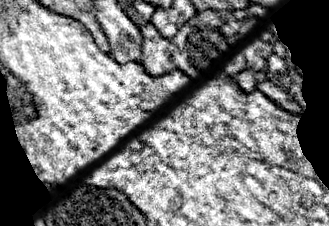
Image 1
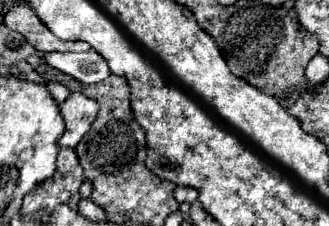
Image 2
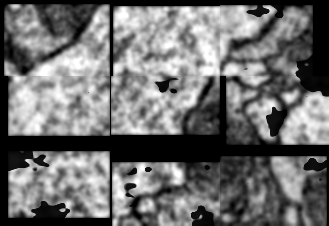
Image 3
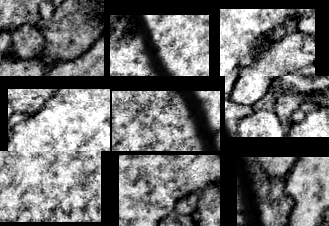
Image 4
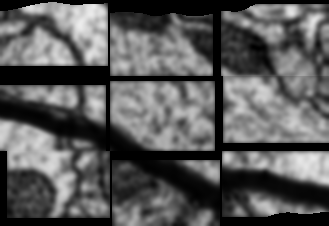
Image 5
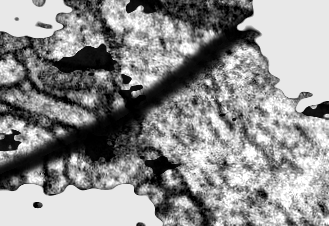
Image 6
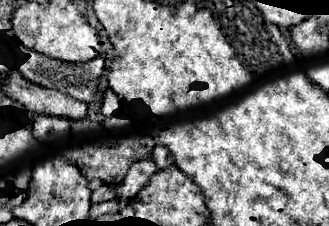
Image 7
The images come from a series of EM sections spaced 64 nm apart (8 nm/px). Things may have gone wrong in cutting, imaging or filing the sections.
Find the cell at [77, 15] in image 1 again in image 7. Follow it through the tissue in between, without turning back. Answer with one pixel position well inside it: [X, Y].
[62, 33]

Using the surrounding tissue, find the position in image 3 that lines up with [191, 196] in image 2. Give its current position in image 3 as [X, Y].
[142, 208]

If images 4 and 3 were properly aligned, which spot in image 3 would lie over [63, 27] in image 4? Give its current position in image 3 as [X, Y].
[32, 26]

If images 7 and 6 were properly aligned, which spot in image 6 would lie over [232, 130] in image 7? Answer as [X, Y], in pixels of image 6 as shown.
[242, 154]

